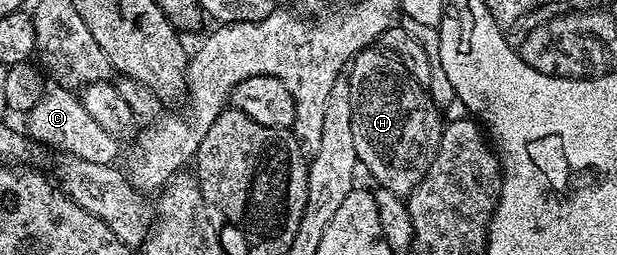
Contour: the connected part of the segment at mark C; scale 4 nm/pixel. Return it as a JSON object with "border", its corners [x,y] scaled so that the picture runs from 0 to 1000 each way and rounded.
{"border":[[[97,341],[75,345],[68,384],[44,443],[47,506],[44,522],[55,557],[94,569],[113,616],[126,616],[146,639],[178,643],[190,627],[191,541],[182,537],[147,451],[120,353]]]}

